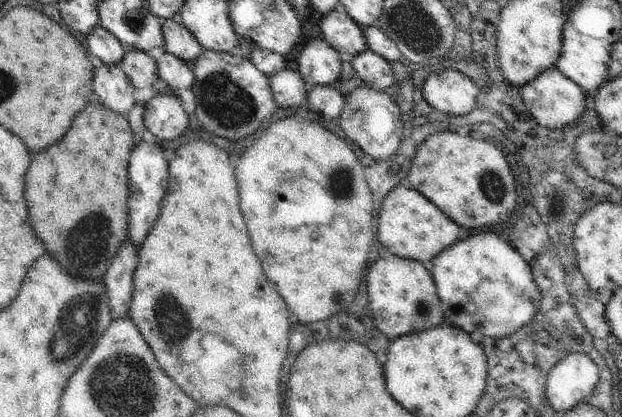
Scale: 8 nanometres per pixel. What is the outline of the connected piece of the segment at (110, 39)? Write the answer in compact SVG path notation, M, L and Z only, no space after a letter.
M95 25L86 38L89 43L89 51L95 57L99 57L105 65L118 65L123 61L127 49L103 25Z

